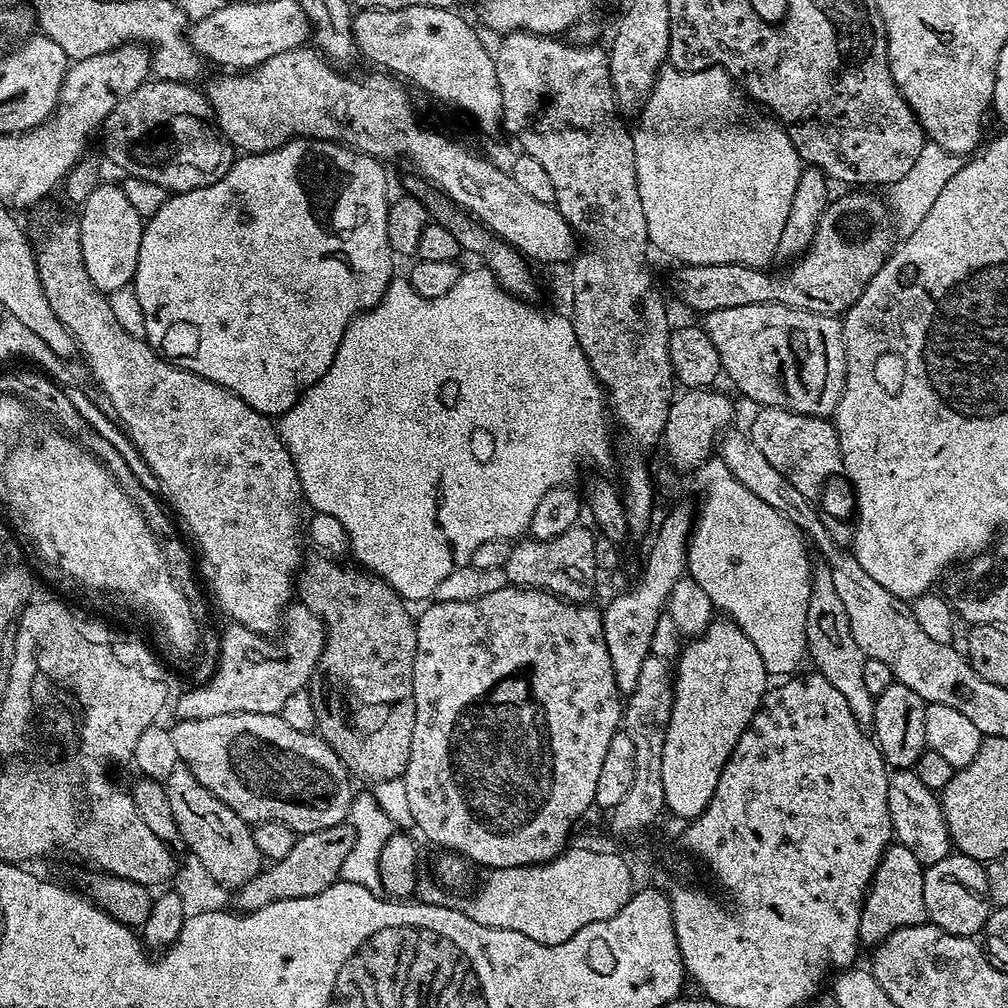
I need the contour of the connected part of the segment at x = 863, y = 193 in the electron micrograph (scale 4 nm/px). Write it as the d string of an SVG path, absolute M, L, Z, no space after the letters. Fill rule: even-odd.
M848 190L845 196L840 196L829 203L828 209L822 214L822 218L818 222L818 230L814 234L812 244L809 246L803 256L799 260L791 261L787 265L788 268L785 272L764 272L768 270L761 270L760 268L749 268L746 264L689 264L681 267L681 272L677 274L676 280L676 292L693 308L697 314L703 314L710 310L727 310L729 306L754 306L755 304L785 304L791 308L797 308L798 310L806 310L807 312L813 312L819 316L835 316L843 317L844 313L849 308L853 308L858 302L858 298L862 298L862 294L866 290L866 286L870 282L870 278L874 278L874 274L878 274L878 270L884 265L885 260L888 259L893 247L894 239L892 240L892 232L894 233L894 221L890 215L889 209L876 196L871 196L871 191L868 190Z

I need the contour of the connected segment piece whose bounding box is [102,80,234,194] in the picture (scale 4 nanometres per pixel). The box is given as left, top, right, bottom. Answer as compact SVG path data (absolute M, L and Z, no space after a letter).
M156 80L153 83L152 92L156 95L156 101L152 101L152 92L148 86L137 89L130 94L127 99L121 101L117 108L109 114L104 120L102 127L102 136L104 134L104 152L113 160L115 167L121 173L126 174L128 158L124 158L126 148L130 140L136 140L142 132L148 128L162 128L164 120L164 130L168 130L174 124L186 124L188 118L198 118L204 120L204 128L199 132L198 146L192 154L186 166L180 168L166 168L166 170L156 170L156 168L140 168L134 166L127 175L137 176L146 182L155 182L156 185L162 186L170 194L191 194L194 190L210 186L218 182L230 170L234 159L234 149L228 143L227 136L223 136L219 126L212 115L212 106L208 103L207 95L200 92L188 82L177 82L174 80Z

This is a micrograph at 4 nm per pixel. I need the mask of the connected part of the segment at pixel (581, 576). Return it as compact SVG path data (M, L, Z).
M574 526L566 530L566 534L558 534L552 540L517 539L503 567L509 585L537 588L540 592L549 592L573 604L591 601L592 583L598 578L594 564L596 536L591 527L580 527Z

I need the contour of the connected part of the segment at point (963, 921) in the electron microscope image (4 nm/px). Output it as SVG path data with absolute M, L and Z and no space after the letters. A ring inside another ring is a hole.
M949 854L942 858L942 862L934 862L925 867L924 897L929 921L942 930L959 936L975 937L983 933L984 924L994 907L985 865L959 854Z

